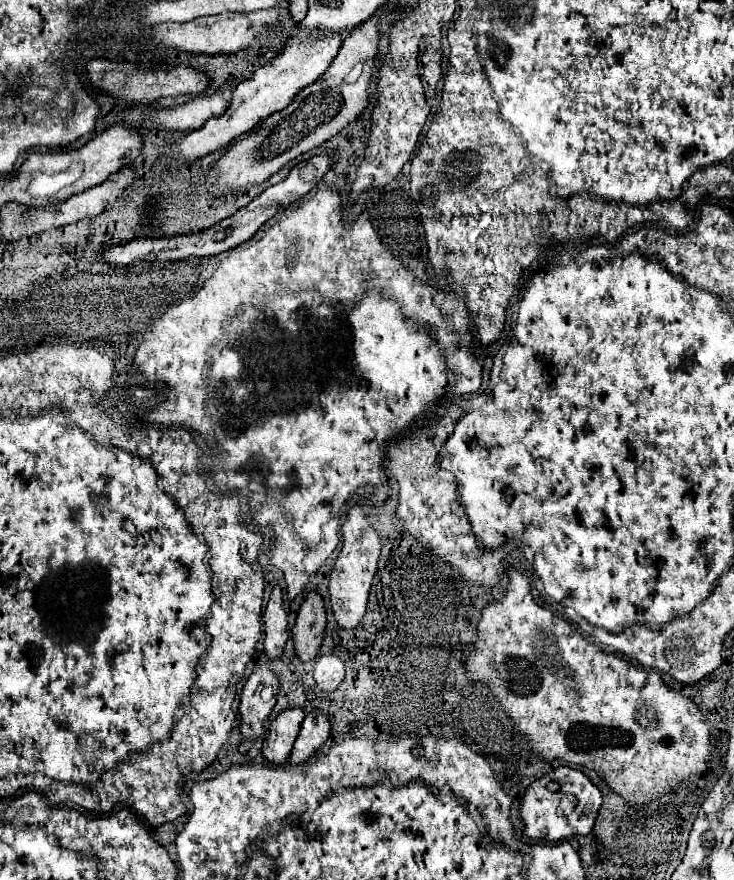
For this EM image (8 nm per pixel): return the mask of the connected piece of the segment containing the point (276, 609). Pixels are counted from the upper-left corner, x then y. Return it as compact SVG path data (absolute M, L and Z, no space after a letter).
M275 586L273 594L267 602L265 614L263 614L263 628L265 628L265 654L269 660L275 660L283 654L285 642L289 638L287 634L287 612L283 608L283 594L281 588Z

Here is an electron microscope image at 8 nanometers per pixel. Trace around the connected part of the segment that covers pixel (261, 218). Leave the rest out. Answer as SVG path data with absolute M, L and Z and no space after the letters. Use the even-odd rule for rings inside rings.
M313 156L305 162L299 162L297 166L293 166L293 170L289 172L289 176L275 184L269 186L267 190L263 190L253 202L249 202L245 208L237 210L233 216L221 220L219 224L199 232L199 234L189 234L189 236L173 236L173 238L159 238L159 240L133 240L127 244L119 244L119 246L111 246L105 248L101 252L101 258L105 258L109 264L113 266L129 266L137 260L147 258L149 254L153 254L153 258L163 258L163 260L181 260L181 258L189 258L189 256L211 256L211 254L221 254L229 248L235 248L243 242L247 242L263 222L267 222L269 218L273 218L277 214L277 210L281 206L289 206L291 202L299 200L301 196L305 196L311 188L315 188L323 174L329 170L331 166L331 158L329 156Z

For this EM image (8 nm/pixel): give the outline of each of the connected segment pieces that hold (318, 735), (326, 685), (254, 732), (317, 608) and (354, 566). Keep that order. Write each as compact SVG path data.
M307 714L289 760L293 764L301 764L307 758L311 758L329 738L329 730L331 730L331 726L329 726L329 720L325 714Z
M327 654L327 656L319 656L315 660L313 678L315 678L315 684L319 690L323 690L323 692L335 690L343 682L343 676L345 676L345 666L337 656Z
M259 666L249 676L239 704L239 732L245 740L253 740L265 732L263 724L277 702L277 690L279 680L267 666Z
M309 592L307 600L301 604L297 622L291 632L297 658L303 662L317 658L325 636L325 608L317 592Z
M353 506L345 524L343 524L343 548L335 560L335 566L329 576L329 598L331 598L331 610L339 624L339 628L355 628L367 608L367 596L369 586L377 570L379 560L379 538L377 532L369 526L361 506Z

